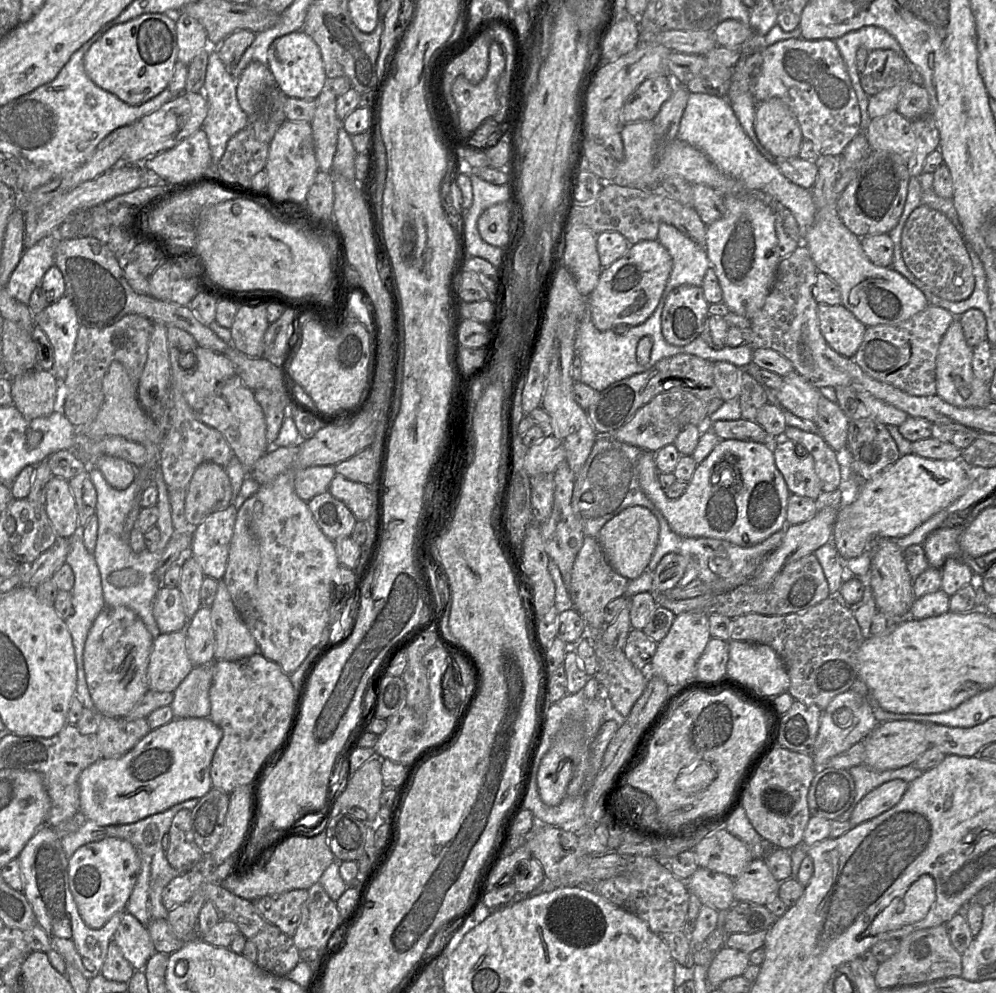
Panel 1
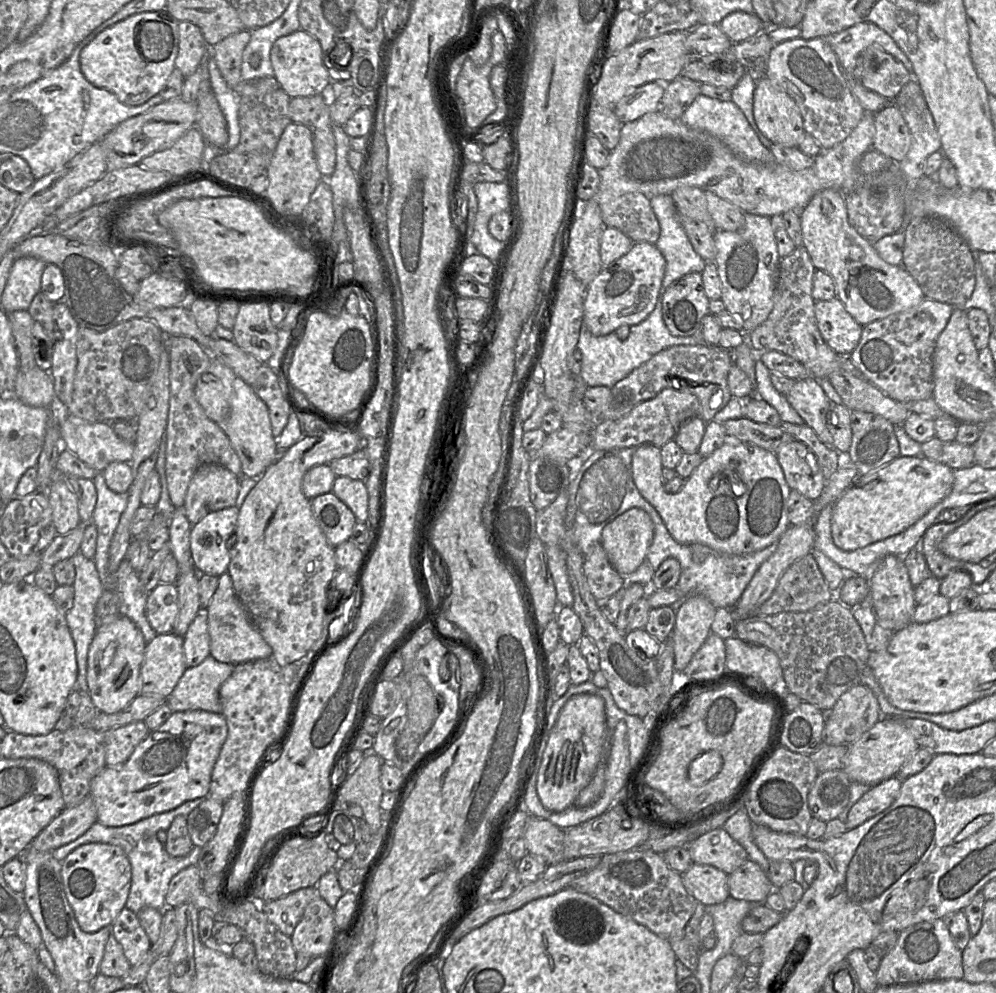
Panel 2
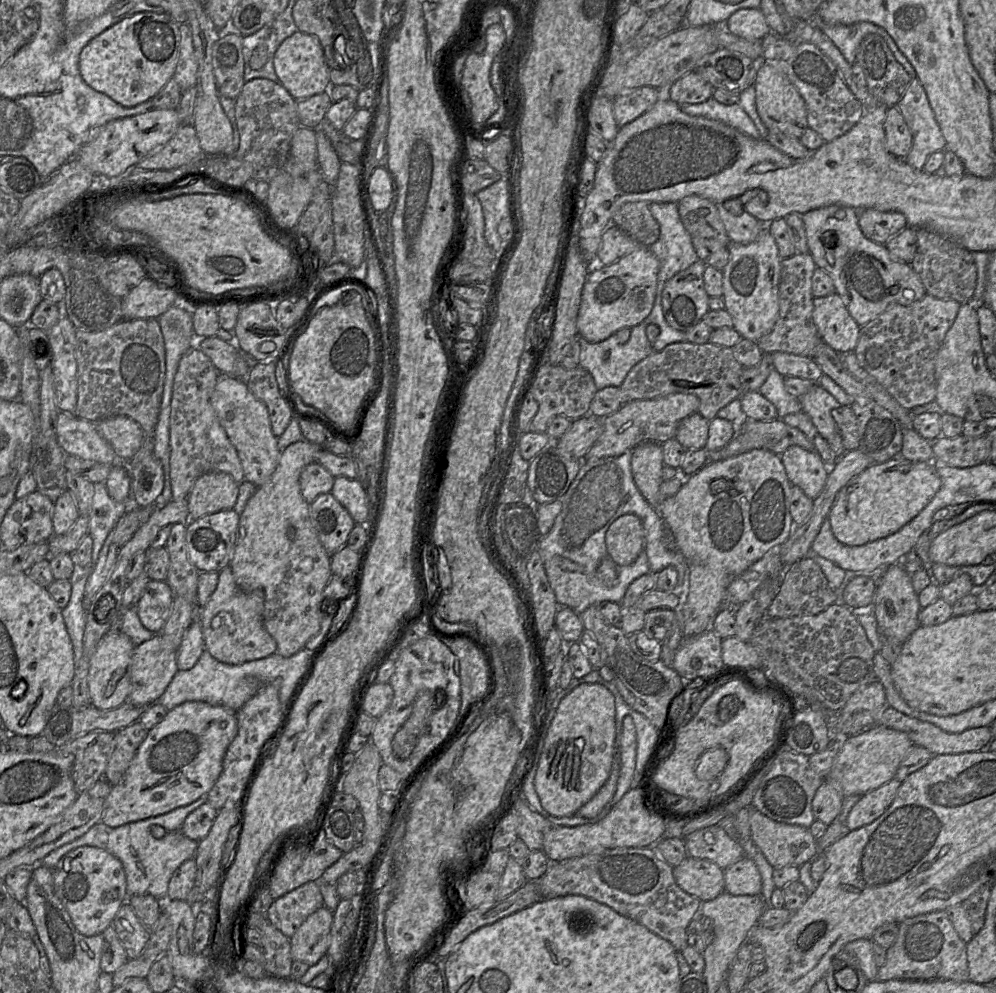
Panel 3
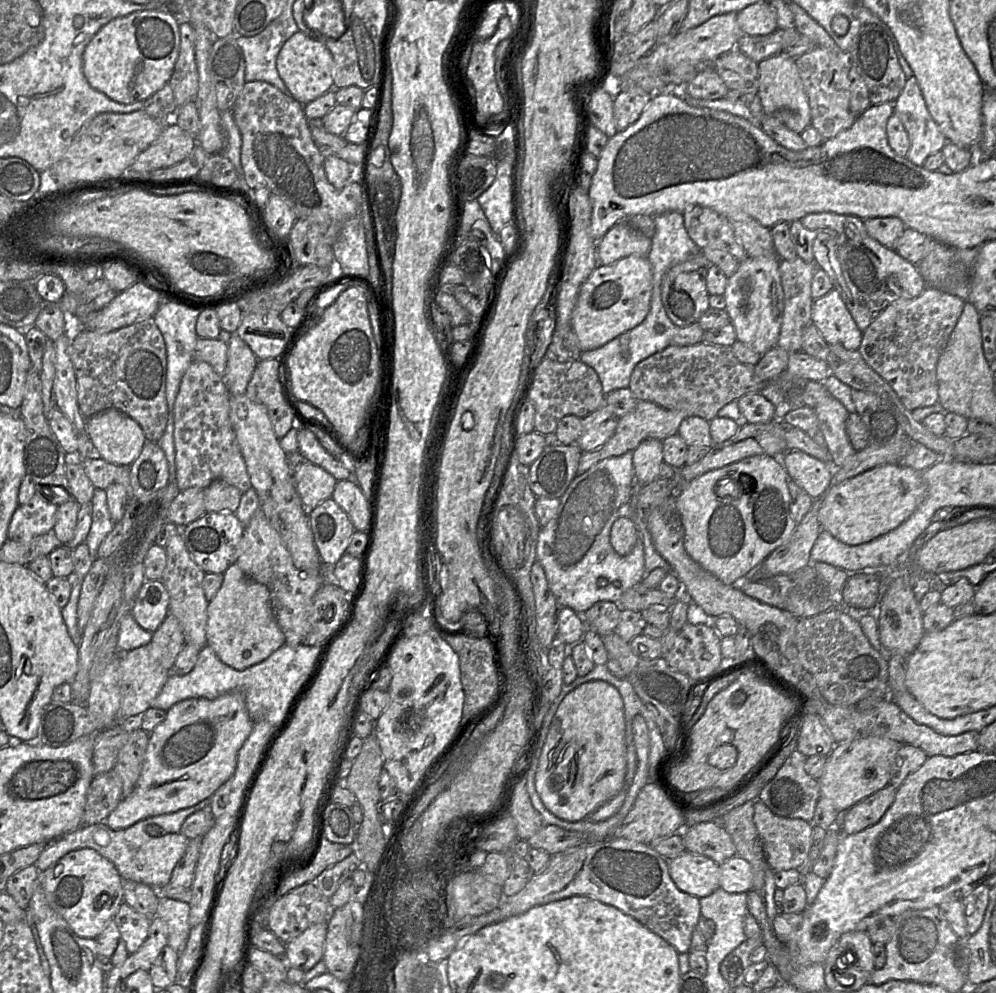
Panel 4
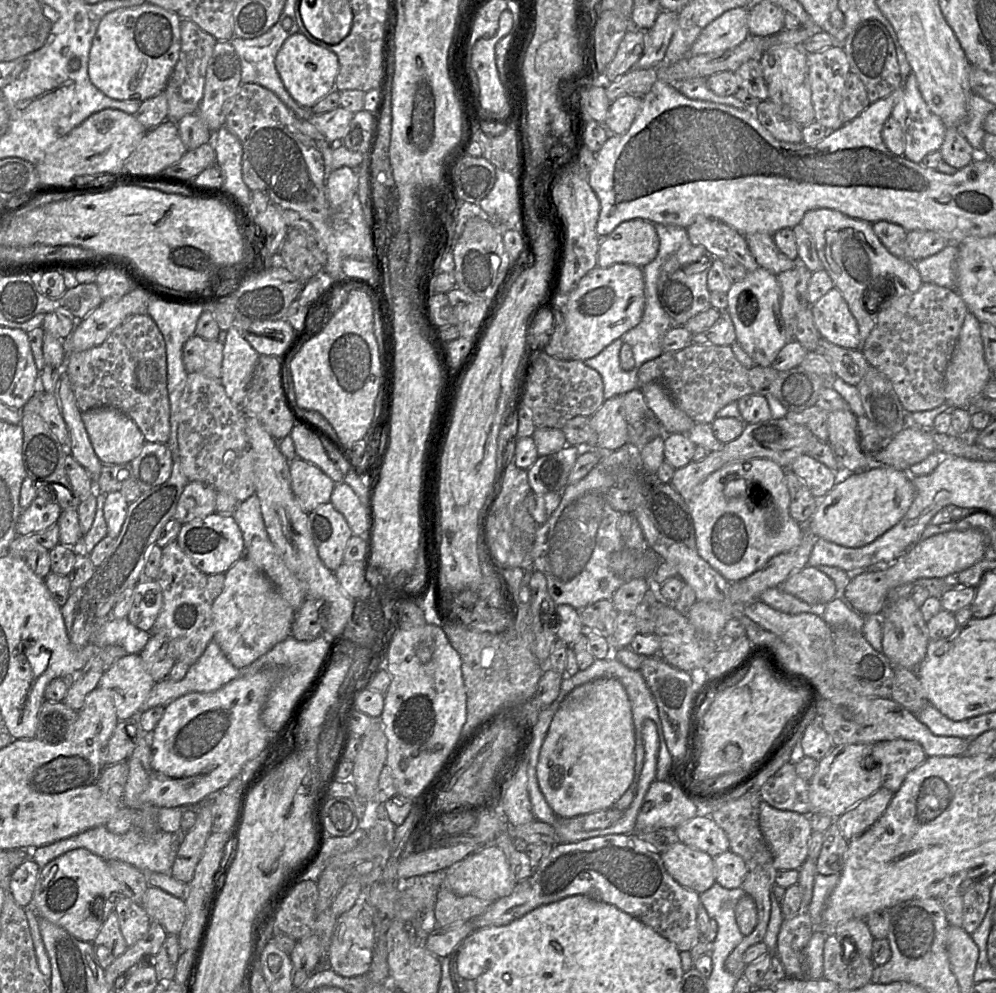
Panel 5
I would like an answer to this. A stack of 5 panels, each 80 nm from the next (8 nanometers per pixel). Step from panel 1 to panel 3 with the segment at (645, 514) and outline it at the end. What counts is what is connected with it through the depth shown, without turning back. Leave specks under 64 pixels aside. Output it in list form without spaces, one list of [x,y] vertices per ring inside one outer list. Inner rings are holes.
[[[624,514],[613,521],[605,533],[608,556],[618,566],[632,564],[645,551],[644,529],[639,517]]]

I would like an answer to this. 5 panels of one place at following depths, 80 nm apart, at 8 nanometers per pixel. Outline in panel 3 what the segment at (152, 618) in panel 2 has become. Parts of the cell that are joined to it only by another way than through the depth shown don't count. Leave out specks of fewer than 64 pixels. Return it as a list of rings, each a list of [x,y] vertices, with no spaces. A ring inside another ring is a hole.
[[[150,580],[136,605],[142,625],[154,634],[161,634],[171,614],[174,598],[166,581]]]

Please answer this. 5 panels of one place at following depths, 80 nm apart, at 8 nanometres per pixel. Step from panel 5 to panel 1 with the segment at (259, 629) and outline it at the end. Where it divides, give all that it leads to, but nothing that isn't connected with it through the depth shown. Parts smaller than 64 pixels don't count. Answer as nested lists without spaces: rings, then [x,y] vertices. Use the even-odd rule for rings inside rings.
[[[223,580],[210,606],[215,634],[215,661],[236,661],[259,652],[256,640],[240,618]]]

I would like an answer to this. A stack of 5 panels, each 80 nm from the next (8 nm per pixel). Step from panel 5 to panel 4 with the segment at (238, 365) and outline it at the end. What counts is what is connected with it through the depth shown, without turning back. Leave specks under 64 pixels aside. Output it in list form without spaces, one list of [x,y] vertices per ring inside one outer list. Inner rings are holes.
[[[237,332],[231,333],[227,345],[227,367],[223,381],[230,395],[242,395],[246,393],[259,360]]]

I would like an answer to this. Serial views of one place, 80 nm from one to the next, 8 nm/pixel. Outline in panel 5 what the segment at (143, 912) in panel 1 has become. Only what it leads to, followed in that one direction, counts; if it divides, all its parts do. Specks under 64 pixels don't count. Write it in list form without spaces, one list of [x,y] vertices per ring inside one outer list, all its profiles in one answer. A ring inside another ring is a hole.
[[[202,804],[197,806],[160,808],[158,812],[158,822],[164,832],[143,833],[141,836],[135,829],[130,829],[127,833],[118,835],[111,833],[106,826],[99,826],[51,844],[35,848],[30,853],[30,858],[35,860],[39,867],[42,868],[50,861],[68,851],[85,848],[105,861],[122,861],[136,867],[142,872],[171,874],[171,869],[181,843],[181,836],[183,835],[180,834],[182,816],[186,811],[198,812],[201,805]]]

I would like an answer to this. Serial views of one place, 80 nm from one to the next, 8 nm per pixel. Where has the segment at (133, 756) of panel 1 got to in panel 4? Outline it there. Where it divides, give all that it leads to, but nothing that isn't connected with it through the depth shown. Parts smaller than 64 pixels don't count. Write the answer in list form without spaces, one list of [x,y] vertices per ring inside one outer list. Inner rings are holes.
[[[239,691],[223,694],[215,699],[190,698],[173,705],[165,720],[149,734],[144,764],[132,794],[124,798],[105,823],[112,830],[126,829],[149,817],[174,813],[211,798],[217,789],[234,774],[238,752],[253,729],[244,695]]]

